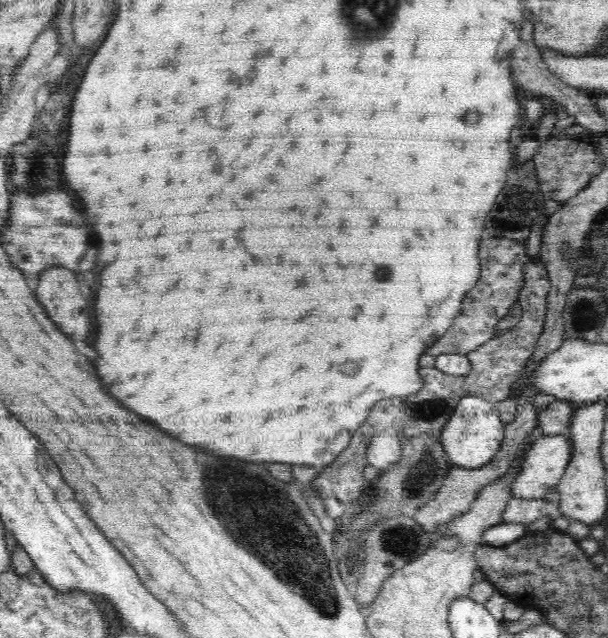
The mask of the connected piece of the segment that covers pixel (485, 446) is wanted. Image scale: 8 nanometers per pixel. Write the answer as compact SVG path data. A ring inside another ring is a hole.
M466 396L458 401L438 437L451 465L478 468L496 457L504 440L505 426L494 402L480 396Z

